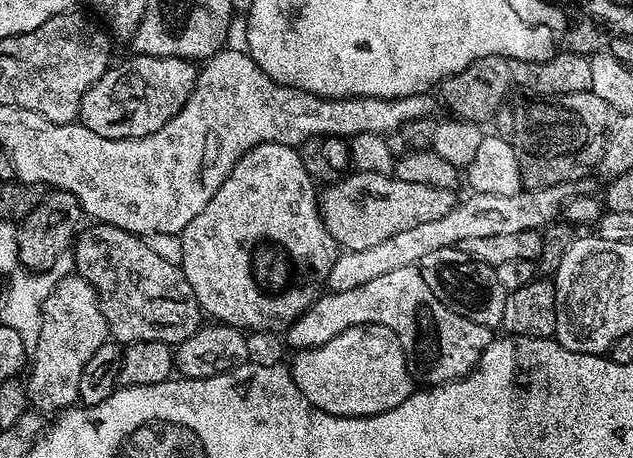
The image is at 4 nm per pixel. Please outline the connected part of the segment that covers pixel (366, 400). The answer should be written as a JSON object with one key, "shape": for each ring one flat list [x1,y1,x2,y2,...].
{"shape":[[358,324,335,338,329,338,329,342,321,346,296,351,294,356,295,361,290,361,289,367,293,382,297,382,297,390,301,390,301,394,313,406,325,410,325,414,376,416,385,410,393,410,393,406,401,406,401,402,405,402,413,391,411,369,407,367,407,359,397,338,387,328,376,324]]}

